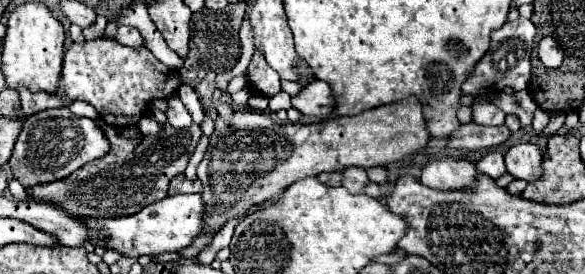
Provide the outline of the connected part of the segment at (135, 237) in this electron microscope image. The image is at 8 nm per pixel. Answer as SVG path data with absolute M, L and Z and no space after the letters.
M179 194L167 196L141 212L125 218L83 218L89 228L91 242L107 250L115 250L121 256L139 258L143 254L157 256L161 252L177 252L187 248L199 232L203 232L203 202L199 194Z

